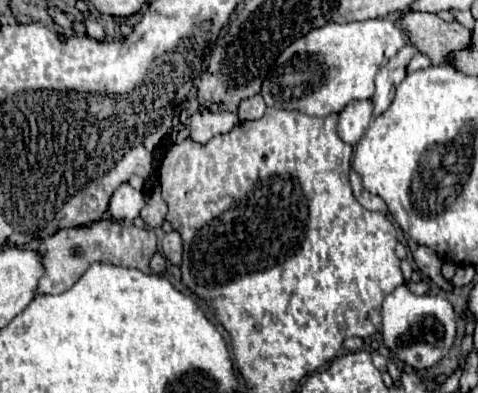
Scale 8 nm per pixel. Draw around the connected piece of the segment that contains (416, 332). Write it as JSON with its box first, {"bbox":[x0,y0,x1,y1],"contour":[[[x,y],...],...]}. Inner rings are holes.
{"bbox":[382,284,456,370],"contour":[[[406,284],[398,286],[390,296],[386,296],[382,318],[384,344],[392,352],[398,352],[400,360],[416,370],[430,368],[440,362],[448,354],[456,336],[456,318],[452,304],[442,296],[416,296],[406,288]]]}

